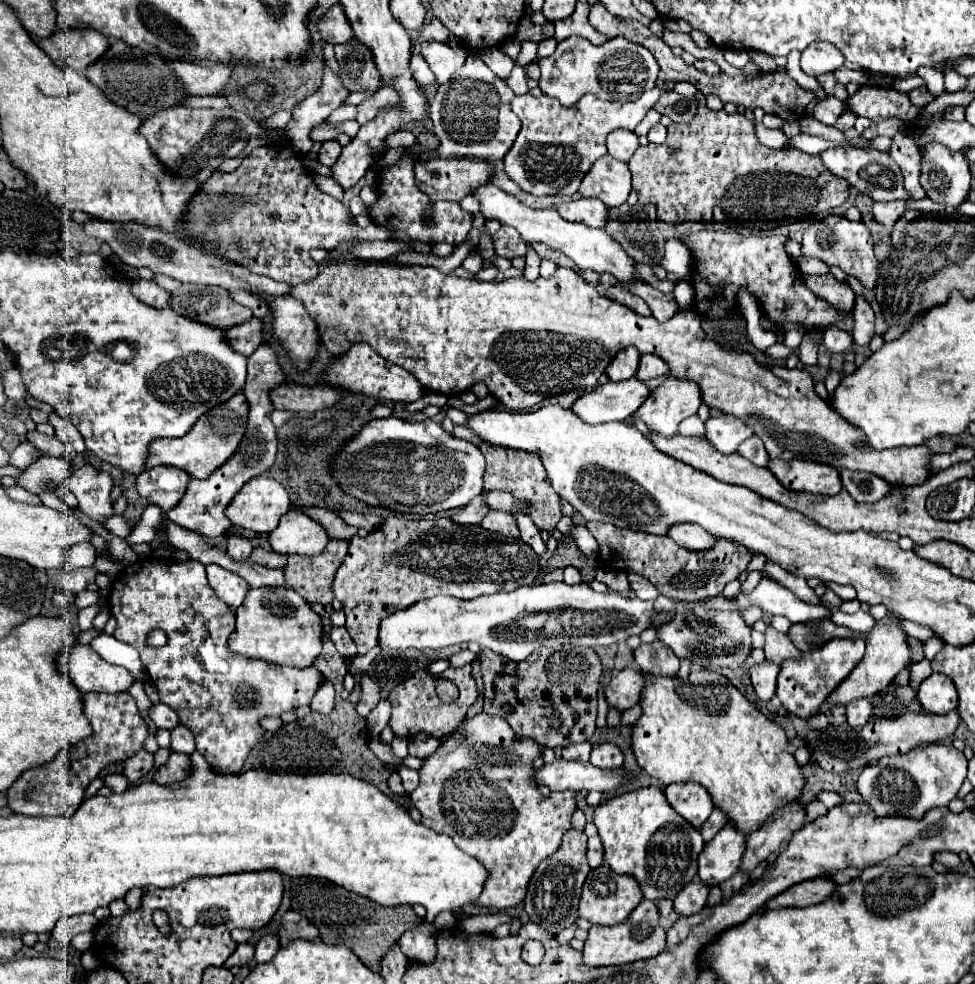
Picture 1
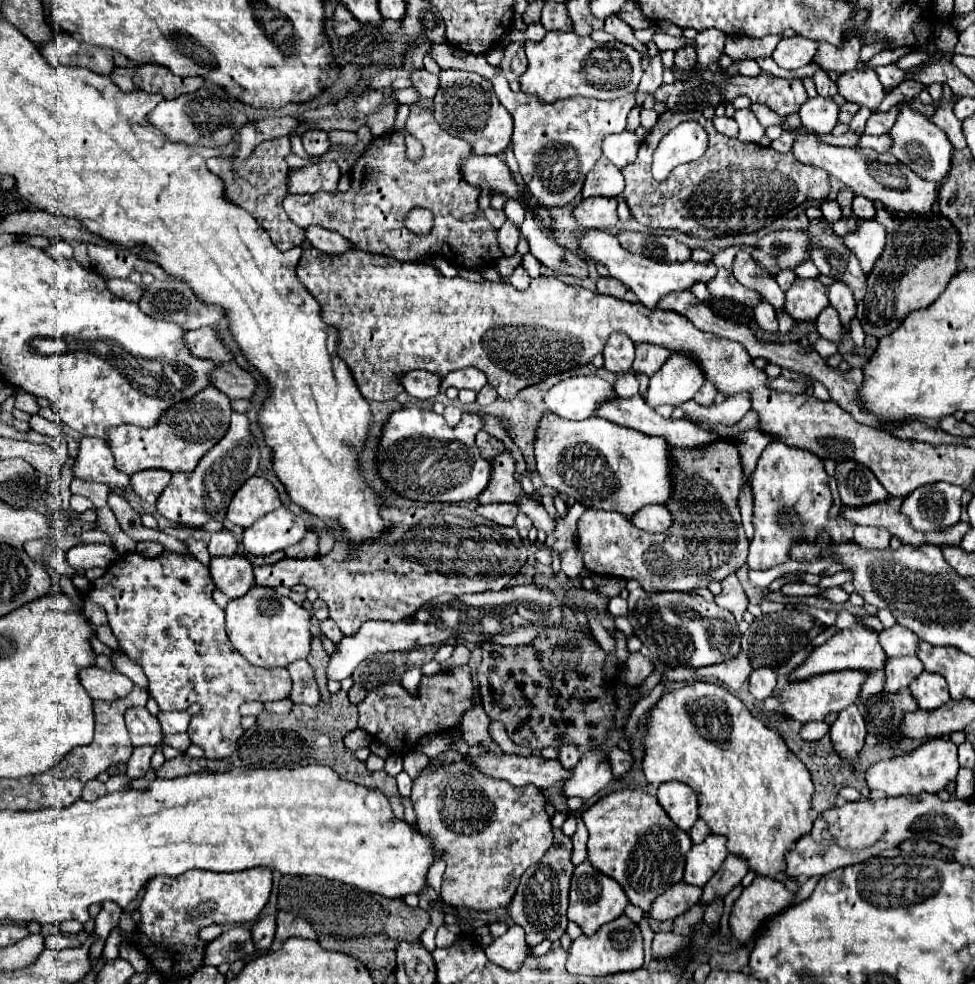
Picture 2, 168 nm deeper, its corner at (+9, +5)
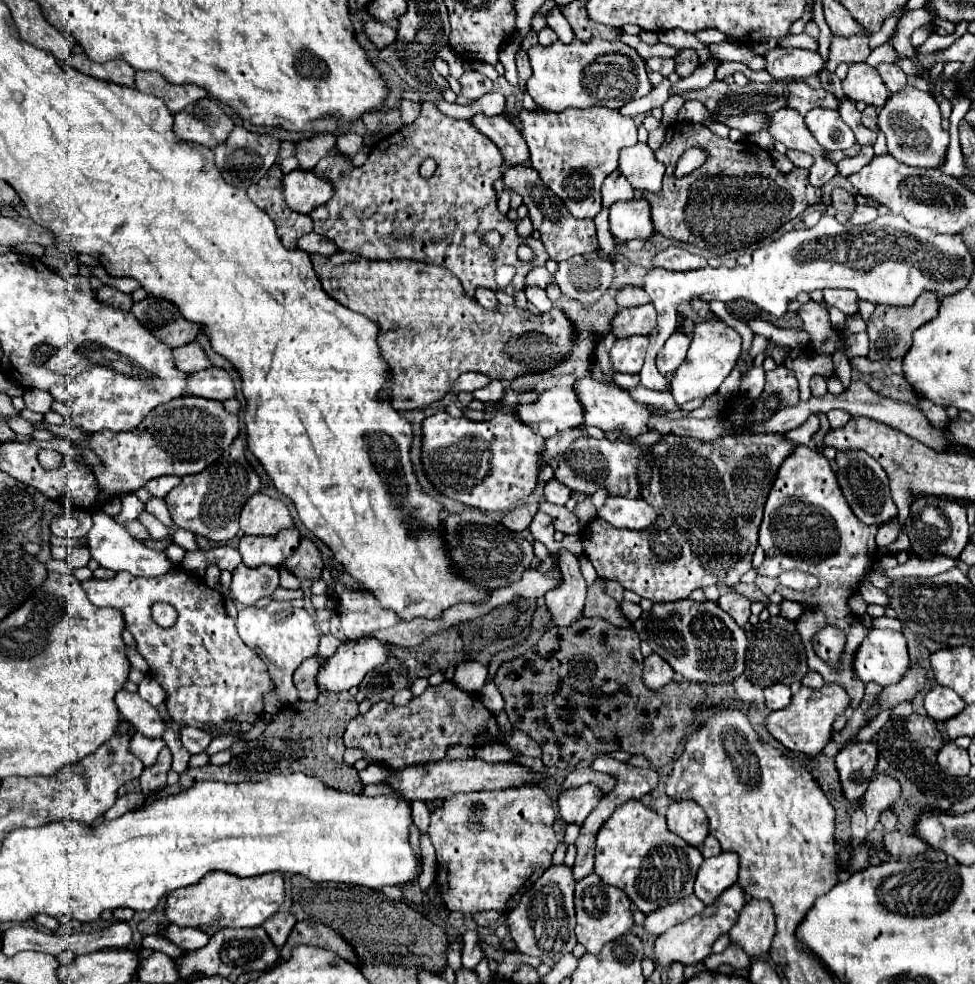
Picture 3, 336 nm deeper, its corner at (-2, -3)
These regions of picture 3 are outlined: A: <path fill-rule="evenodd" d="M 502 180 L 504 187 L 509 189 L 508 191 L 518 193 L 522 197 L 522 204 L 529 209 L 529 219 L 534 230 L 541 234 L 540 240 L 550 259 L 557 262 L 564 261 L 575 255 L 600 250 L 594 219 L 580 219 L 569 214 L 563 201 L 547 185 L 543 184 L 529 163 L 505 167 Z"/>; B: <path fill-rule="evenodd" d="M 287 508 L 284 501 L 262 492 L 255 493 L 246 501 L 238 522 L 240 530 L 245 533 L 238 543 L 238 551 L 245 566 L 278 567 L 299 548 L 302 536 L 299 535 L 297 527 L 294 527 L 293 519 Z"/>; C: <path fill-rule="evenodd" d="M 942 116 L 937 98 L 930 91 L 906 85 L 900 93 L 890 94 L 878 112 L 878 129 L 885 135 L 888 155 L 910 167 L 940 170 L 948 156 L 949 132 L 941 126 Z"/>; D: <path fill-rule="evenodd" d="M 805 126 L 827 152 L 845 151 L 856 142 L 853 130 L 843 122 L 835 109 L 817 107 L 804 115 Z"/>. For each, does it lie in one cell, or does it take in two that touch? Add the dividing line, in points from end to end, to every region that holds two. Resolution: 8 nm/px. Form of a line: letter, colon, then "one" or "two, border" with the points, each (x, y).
A: one
B: two, border (293, 527), (281, 529), (272, 535), (245, 534)
C: one
D: one

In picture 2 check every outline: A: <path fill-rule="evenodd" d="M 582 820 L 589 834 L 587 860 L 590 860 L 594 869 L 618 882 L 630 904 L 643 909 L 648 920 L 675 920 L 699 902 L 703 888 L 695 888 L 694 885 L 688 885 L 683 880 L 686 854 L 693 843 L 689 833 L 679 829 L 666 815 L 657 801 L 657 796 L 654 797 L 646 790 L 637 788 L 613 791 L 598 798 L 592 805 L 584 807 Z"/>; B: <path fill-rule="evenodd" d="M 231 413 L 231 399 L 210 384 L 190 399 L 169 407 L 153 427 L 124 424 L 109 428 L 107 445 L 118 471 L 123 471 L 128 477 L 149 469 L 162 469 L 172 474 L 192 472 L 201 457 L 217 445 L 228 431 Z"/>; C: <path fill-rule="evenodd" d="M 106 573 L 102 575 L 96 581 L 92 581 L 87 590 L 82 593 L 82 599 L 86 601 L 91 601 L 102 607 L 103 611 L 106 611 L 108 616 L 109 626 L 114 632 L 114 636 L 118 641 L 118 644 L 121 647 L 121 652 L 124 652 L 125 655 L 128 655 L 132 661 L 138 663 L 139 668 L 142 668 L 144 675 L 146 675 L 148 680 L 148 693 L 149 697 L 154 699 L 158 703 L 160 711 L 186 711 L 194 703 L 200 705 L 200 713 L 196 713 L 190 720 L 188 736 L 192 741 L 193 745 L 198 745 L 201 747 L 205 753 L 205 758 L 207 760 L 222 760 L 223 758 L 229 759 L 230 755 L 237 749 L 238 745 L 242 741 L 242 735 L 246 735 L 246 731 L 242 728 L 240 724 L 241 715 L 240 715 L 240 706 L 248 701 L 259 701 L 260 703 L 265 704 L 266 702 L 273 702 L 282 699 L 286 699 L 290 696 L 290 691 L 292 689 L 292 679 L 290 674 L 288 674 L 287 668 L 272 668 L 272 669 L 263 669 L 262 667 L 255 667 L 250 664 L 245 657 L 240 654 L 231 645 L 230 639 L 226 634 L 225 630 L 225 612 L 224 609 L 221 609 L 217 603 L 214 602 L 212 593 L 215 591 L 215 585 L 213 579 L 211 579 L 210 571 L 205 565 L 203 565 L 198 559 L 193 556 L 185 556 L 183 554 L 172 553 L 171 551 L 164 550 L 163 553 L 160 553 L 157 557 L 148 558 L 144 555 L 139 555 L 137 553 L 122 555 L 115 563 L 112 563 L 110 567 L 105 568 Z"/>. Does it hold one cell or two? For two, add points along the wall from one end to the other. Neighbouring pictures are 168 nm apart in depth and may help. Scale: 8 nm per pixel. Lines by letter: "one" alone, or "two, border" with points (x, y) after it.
A: two, border (683, 880), (672, 884), (662, 892), (645, 912)
B: one
C: one

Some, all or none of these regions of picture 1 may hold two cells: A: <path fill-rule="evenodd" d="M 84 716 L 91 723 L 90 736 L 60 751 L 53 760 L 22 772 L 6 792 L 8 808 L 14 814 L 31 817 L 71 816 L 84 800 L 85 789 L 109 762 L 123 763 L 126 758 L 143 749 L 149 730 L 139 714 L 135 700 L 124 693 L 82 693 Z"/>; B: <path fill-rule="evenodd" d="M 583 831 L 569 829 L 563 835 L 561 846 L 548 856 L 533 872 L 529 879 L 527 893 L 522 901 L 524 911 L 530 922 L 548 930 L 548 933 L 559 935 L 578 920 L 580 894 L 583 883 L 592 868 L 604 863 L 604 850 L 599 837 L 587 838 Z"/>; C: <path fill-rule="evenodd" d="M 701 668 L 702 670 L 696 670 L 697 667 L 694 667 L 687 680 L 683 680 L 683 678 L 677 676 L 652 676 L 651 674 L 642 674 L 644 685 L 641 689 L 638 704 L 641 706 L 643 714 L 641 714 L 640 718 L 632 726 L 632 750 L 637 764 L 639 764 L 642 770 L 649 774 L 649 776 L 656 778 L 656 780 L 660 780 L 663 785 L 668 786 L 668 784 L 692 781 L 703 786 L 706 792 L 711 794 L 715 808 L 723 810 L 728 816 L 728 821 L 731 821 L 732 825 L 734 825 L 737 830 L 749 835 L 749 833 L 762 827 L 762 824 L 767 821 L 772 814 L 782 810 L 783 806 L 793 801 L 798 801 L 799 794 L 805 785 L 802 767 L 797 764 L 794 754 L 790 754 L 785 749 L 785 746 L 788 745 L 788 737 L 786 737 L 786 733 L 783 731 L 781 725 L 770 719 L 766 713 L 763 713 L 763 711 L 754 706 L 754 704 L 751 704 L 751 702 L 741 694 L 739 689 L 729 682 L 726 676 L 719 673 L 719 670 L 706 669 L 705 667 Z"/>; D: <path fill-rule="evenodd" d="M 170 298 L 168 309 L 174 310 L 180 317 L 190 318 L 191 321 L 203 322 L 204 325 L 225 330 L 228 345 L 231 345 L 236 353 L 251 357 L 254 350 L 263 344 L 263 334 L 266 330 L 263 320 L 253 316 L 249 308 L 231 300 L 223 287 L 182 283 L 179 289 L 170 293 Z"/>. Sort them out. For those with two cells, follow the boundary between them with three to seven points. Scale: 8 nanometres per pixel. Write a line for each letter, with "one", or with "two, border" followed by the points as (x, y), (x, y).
A: one
B: two, border (588, 838), (586, 841), (586, 860), (591, 868)
C: one
D: two, border (252, 315), (245, 321), (232, 325), (226, 331)

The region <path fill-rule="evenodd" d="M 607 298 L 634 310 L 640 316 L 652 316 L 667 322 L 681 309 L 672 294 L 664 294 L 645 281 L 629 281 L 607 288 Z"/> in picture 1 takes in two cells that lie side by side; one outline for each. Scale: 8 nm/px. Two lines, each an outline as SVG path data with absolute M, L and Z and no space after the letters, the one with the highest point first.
M645 281L620 283L619 287L628 290L638 298L642 298L651 309L653 317L659 322L667 322L674 314L681 311L672 294L664 294L651 286L651 284L645 283Z
M619 284L607 288L605 294L607 298L610 298L614 302L619 302L623 306L627 306L627 308L634 310L640 316L652 316L651 309L649 309L649 306L647 306L647 303L642 298L634 296L628 290L621 289Z

